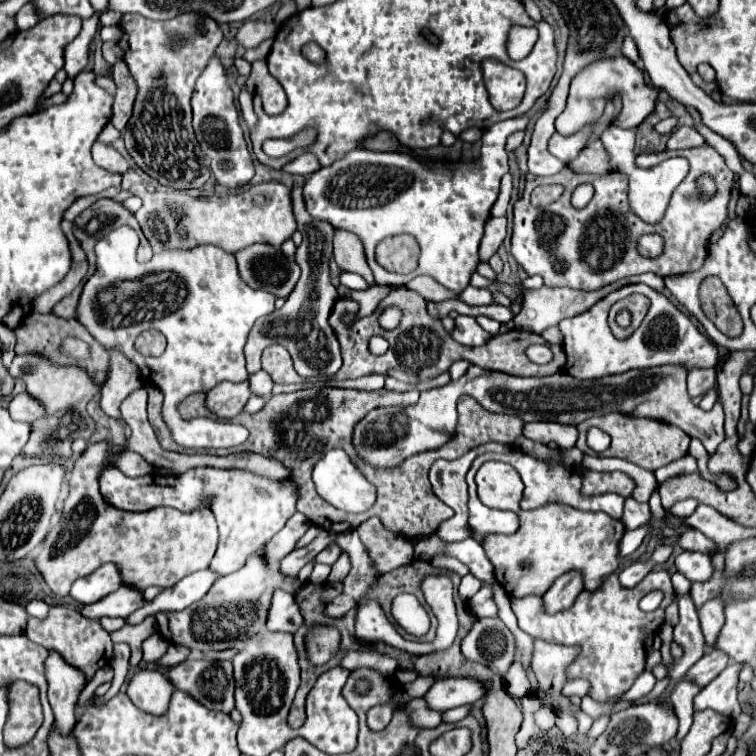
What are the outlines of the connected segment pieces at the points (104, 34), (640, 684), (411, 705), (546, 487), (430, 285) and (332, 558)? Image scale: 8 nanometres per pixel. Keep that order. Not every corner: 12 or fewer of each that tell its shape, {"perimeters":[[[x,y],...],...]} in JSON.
{"perimeters":[[[120,25],[100,29],[103,42],[118,42],[122,37]],[[650,670],[640,674],[634,686],[620,698],[640,700],[654,688]],[[422,698],[410,700],[408,722],[412,726],[434,728],[440,712],[426,708]],[[518,448],[480,454],[512,464],[522,482],[522,510],[564,504],[584,512],[622,516],[620,494],[586,498],[582,474],[548,464]],[[416,276],[408,288],[418,292],[424,300],[442,302],[454,298],[430,276]],[[336,542],[316,556],[320,564],[334,564],[342,548]]]}

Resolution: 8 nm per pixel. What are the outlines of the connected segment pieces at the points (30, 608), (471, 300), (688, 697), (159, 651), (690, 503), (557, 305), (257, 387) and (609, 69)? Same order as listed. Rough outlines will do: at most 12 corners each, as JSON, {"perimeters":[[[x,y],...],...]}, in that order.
{"perimeters":[[[32,600],[26,606],[28,616],[46,618],[48,604],[44,600]],[[466,286],[458,298],[466,304],[494,302],[488,288]],[[676,684],[668,702],[674,706],[682,742],[693,722],[694,696],[700,686]],[[158,632],[142,644],[144,662],[164,656],[170,642]],[[696,500],[674,504],[668,514],[684,520],[698,506]],[[624,280],[596,292],[548,288],[524,292],[516,328],[544,332],[586,312]],[[264,370],[248,378],[252,394],[268,398],[274,386]],[[628,58],[598,60],[570,84],[556,132],[598,122],[620,94],[614,126],[636,128],[658,88]]]}

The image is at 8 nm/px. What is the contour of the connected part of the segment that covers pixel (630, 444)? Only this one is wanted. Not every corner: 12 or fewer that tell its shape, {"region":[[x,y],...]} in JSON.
{"region":[[626,414],[588,418],[577,425],[576,447],[588,428],[612,438],[604,456],[656,470],[688,452],[678,426]]}

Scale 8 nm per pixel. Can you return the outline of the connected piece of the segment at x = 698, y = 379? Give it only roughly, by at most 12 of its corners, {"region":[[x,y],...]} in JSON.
{"region":[[688,370],[688,394],[702,396],[714,386],[716,372]]}

